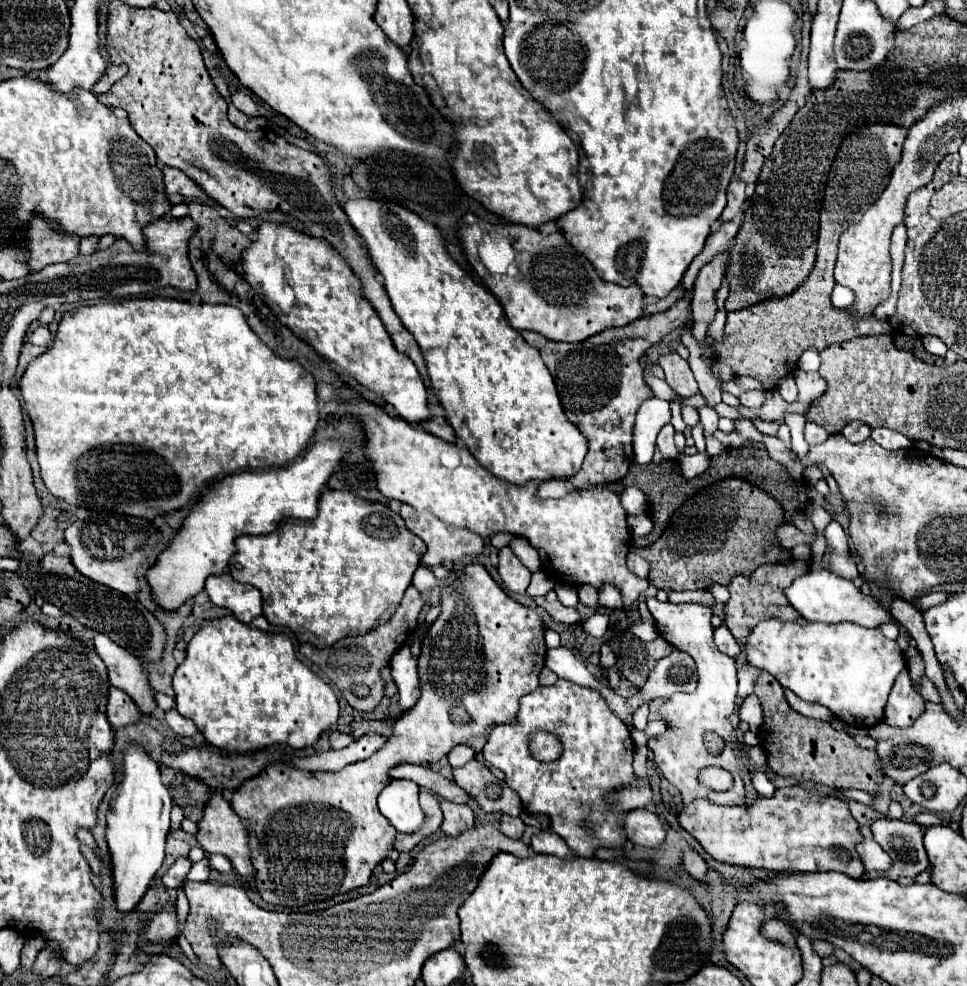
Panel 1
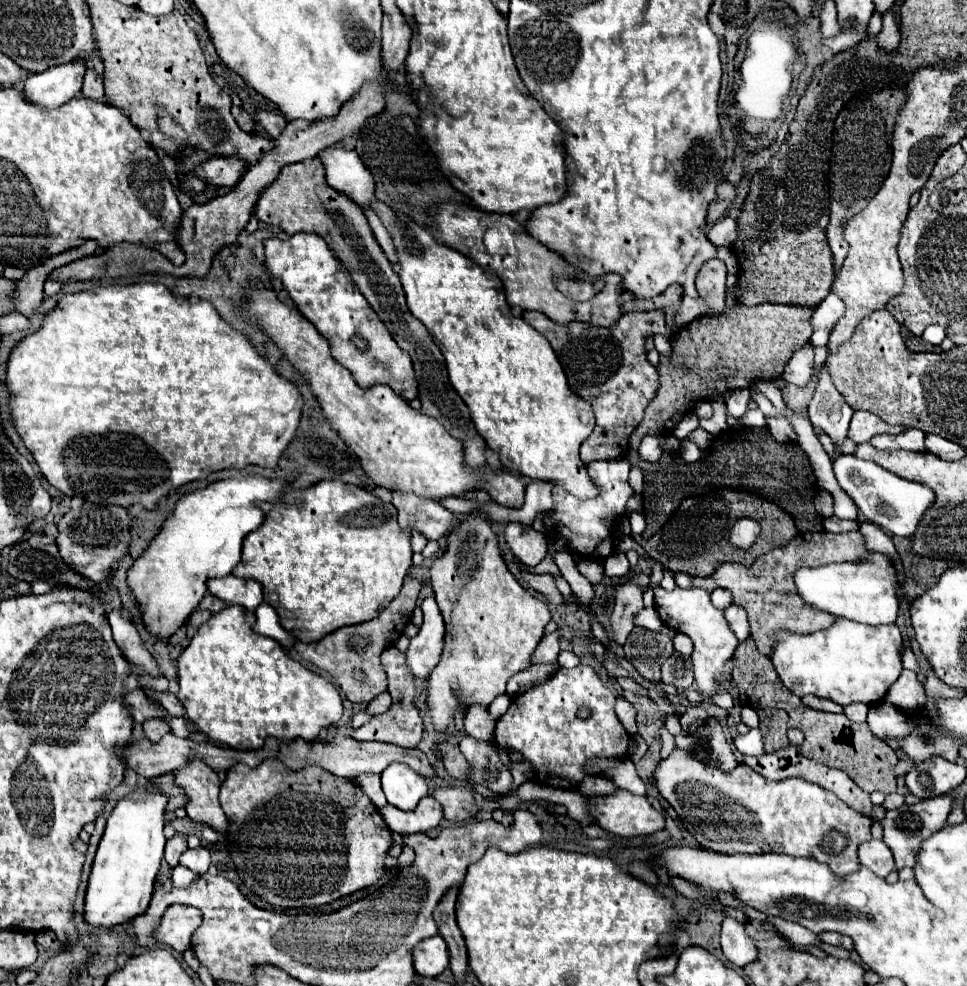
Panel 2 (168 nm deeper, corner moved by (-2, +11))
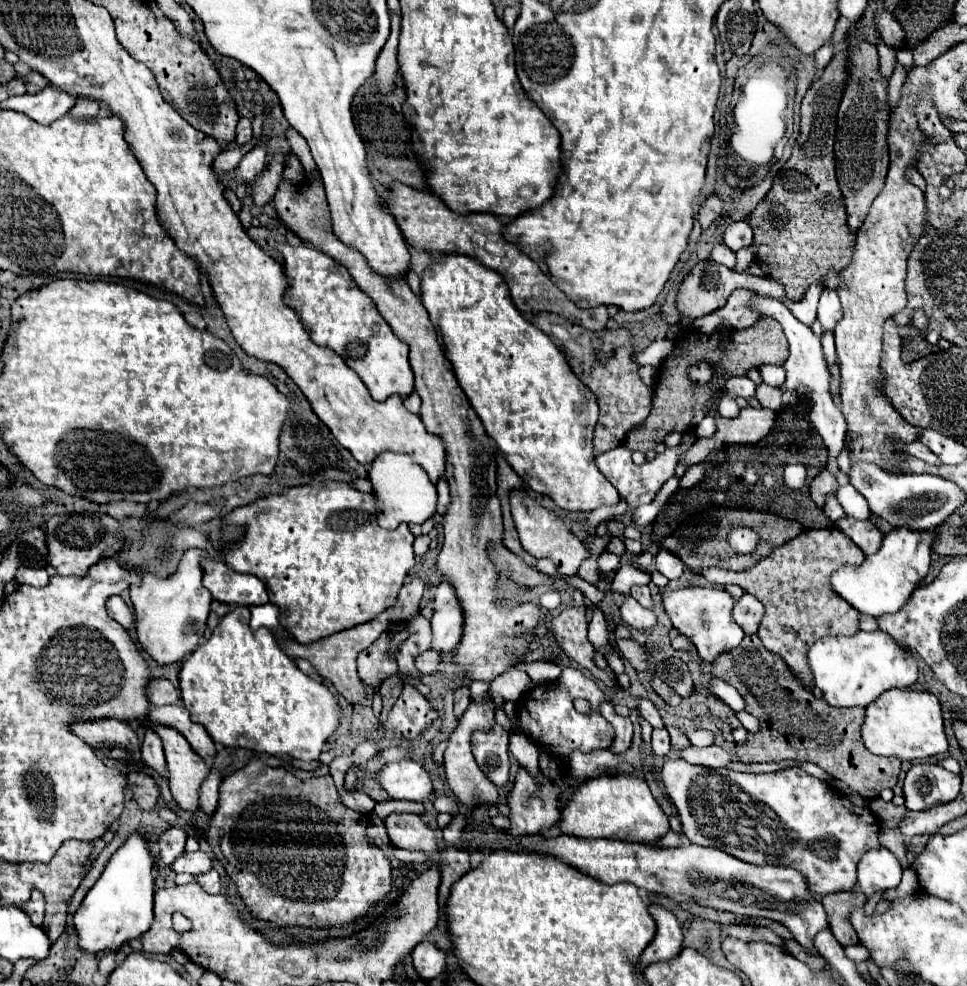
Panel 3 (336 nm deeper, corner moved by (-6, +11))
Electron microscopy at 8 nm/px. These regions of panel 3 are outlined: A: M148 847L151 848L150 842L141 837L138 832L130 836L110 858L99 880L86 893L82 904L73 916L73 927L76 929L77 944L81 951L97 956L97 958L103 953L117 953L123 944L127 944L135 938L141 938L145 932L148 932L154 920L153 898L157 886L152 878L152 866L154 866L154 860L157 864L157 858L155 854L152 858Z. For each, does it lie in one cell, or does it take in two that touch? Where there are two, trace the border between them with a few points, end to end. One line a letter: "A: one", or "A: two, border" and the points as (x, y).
A: one

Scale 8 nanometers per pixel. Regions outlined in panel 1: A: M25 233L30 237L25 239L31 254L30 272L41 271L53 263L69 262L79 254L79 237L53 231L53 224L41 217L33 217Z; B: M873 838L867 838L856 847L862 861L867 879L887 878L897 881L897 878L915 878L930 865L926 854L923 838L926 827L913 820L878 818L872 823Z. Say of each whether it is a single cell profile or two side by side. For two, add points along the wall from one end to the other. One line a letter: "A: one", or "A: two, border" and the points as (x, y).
A: one
B: two, border (872, 838), (891, 859), (891, 864), (883, 871), (871, 870), (866, 873)

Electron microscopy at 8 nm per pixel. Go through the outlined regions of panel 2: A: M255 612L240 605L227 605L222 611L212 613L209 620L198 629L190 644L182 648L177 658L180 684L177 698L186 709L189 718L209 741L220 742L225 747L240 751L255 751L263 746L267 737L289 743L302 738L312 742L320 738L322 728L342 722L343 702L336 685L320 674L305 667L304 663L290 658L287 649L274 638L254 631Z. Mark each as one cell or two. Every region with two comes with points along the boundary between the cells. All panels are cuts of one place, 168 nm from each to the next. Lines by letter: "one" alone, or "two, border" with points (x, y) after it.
A: one

